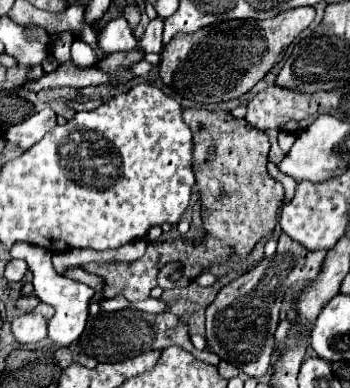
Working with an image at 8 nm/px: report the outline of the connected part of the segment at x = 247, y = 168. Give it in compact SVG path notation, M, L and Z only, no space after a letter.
M184 110L184 122L194 132L194 176L202 200L202 222L208 234L204 240L194 244L184 238L178 238L176 242L148 244L146 254L130 264L86 264L86 272L94 272L106 280L106 288L102 292L104 298L122 294L128 300L146 300L150 290L158 284L158 270L166 262L182 262L182 270L170 278L172 282L178 282L182 276L194 280L210 264L226 260L232 250L236 254L252 252L254 244L272 236L278 224L278 208L284 202L284 188L266 172L270 150L268 136L246 124L246 120L238 120L224 110Z

